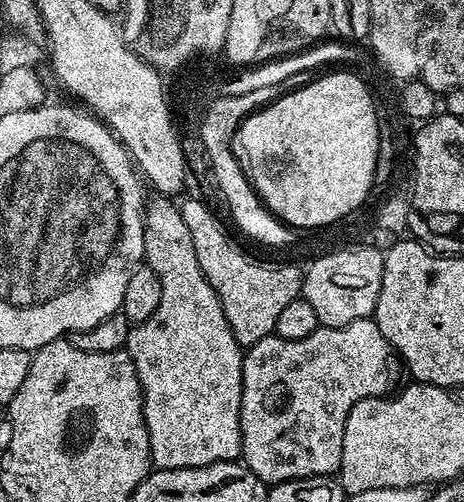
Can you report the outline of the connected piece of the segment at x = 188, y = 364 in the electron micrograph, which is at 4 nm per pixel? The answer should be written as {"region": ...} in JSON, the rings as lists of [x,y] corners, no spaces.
{"region":[[[155,194],[146,204],[144,263],[160,277],[160,305],[148,321],[131,326],[124,348],[136,365],[136,377],[142,386],[150,462],[164,471],[233,463],[242,454],[240,401],[244,348],[236,341],[228,317],[224,317],[214,286],[204,277],[200,261],[196,261],[192,233],[188,233],[188,225],[184,225],[181,210],[170,203],[173,202],[167,196]]]}

